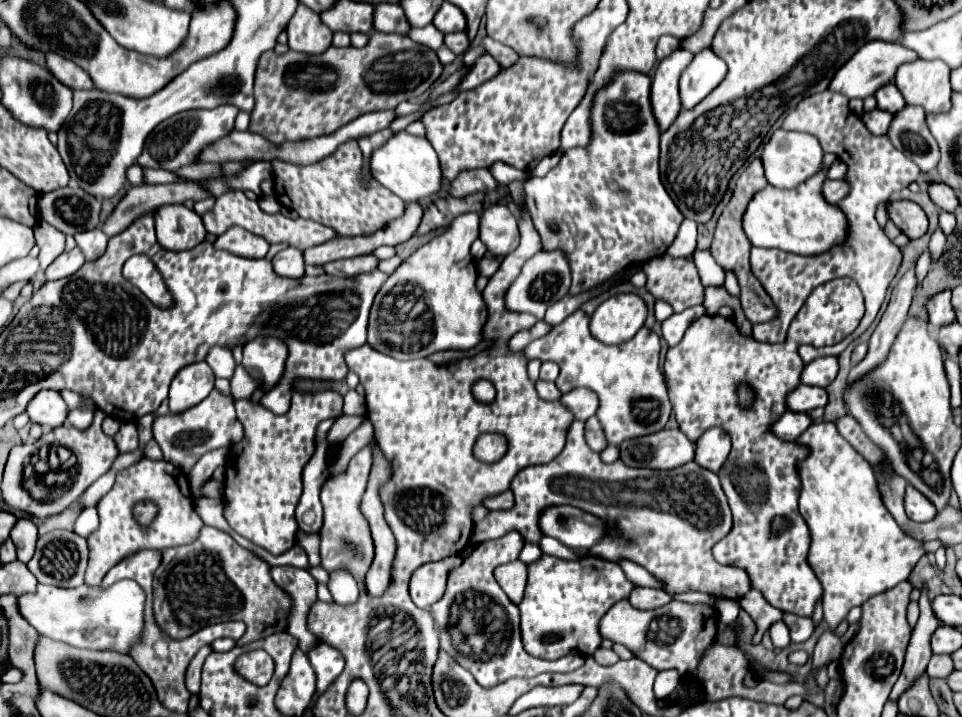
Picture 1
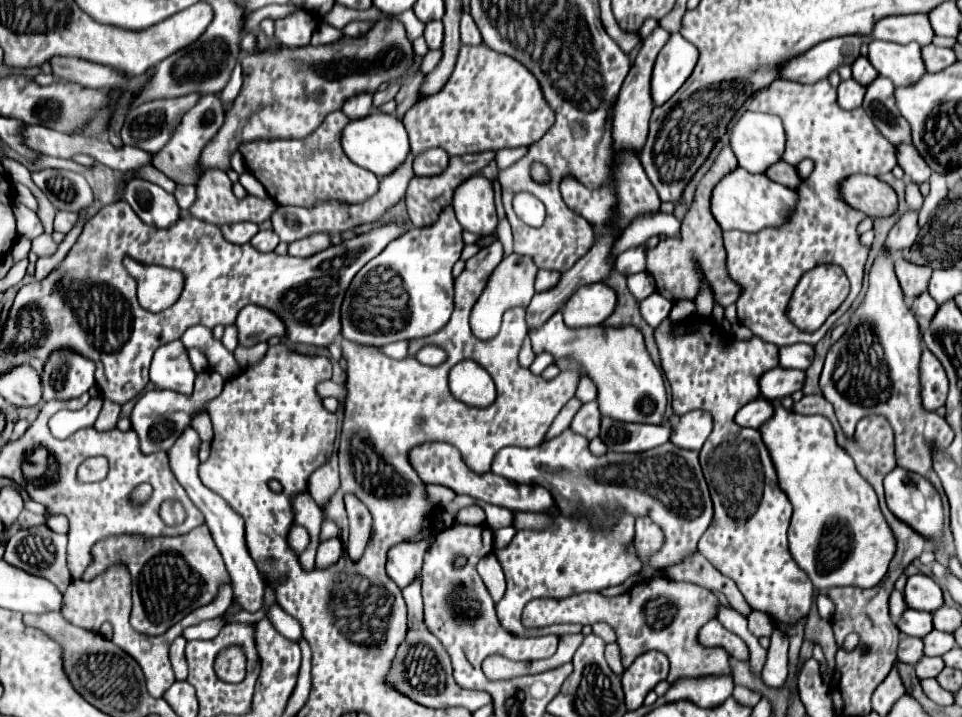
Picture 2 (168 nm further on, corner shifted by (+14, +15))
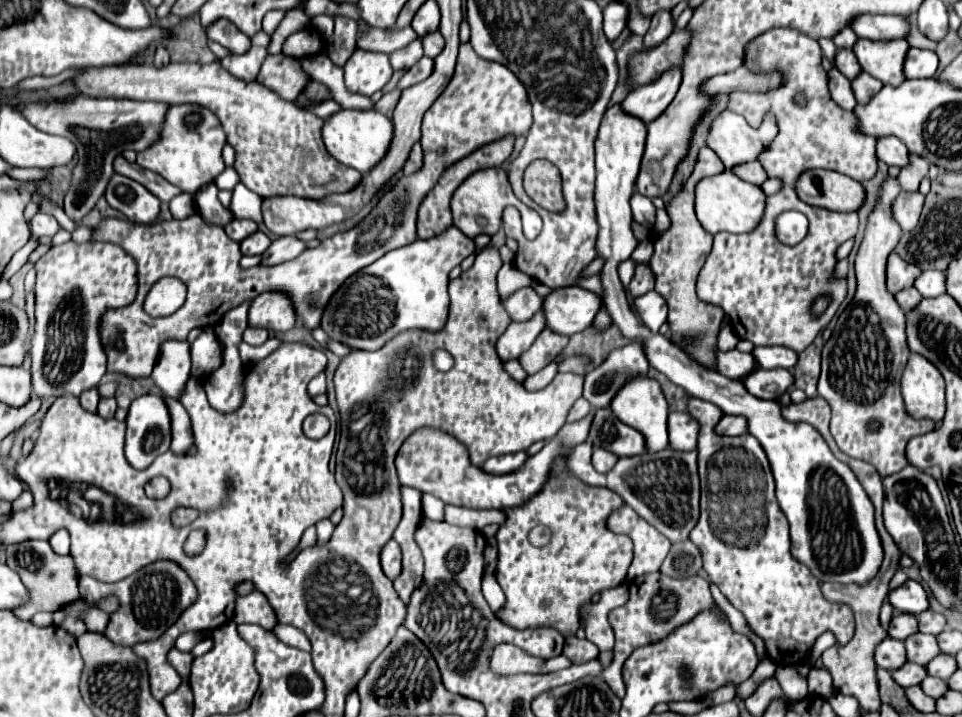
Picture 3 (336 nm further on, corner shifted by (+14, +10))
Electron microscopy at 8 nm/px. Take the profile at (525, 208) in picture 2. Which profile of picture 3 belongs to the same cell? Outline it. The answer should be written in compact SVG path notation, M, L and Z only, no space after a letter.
M486 168L486 170L476 170L462 182L462 186L454 192L452 198L452 216L454 216L454 226L460 228L468 238L476 238L478 234L496 234L500 230L502 222L502 212L506 206L516 206L522 214L522 224L524 224L524 236L528 240L534 240L540 230L542 230L542 218L528 206L524 206L514 192L510 190L508 174L504 168Z

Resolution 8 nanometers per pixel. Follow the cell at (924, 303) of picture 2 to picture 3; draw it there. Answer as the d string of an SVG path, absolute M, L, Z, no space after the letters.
M906 288L906 290L900 290L896 296L896 302L900 304L900 308L904 310L904 312L910 312L918 302L920 302L920 294L918 294L918 290L914 290L914 288Z

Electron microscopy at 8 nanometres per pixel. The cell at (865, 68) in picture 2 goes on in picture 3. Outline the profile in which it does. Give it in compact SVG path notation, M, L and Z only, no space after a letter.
M846 48L836 52L836 56L834 56L834 66L836 66L848 80L856 78L856 76L860 74L860 70L862 70L862 68L858 68L858 60L856 60L854 52L852 52L852 50L846 50Z

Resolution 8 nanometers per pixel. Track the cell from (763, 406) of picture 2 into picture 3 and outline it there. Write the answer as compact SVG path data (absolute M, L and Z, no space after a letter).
M722 416L714 430L720 436L740 436L740 434L746 432L746 418L742 418L742 416Z

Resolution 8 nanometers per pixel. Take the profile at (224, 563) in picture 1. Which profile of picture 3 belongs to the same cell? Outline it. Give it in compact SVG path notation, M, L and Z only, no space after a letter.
M152 562L138 570L136 574L114 582L98 582L92 576L82 576L80 578L80 594L84 602L100 602L106 596L116 596L118 598L118 610L110 614L110 622L106 628L106 638L120 646L134 646L138 642L148 642L160 638L176 620L178 616L196 600L196 586L188 578L188 574L176 566L174 562Z

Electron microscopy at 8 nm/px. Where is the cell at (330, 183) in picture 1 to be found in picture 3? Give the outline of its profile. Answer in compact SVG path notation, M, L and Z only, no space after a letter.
M170 62L164 68L156 68L154 64L126 64L126 66L104 66L104 68L82 68L82 74L74 78L74 84L82 90L84 96L96 98L128 98L128 100L156 100L166 104L200 104L210 108L222 122L228 142L236 150L234 168L240 174L240 180L246 188L260 194L262 198L270 196L302 196L302 198L324 198L332 192L348 192L352 190L362 174L354 168L340 164L330 158L324 148L320 130L324 120L314 116L312 112L298 108L294 102L282 100L278 94L268 90L258 82L244 82L234 78L230 72L222 68L220 62L212 64L192 64L192 62Z

